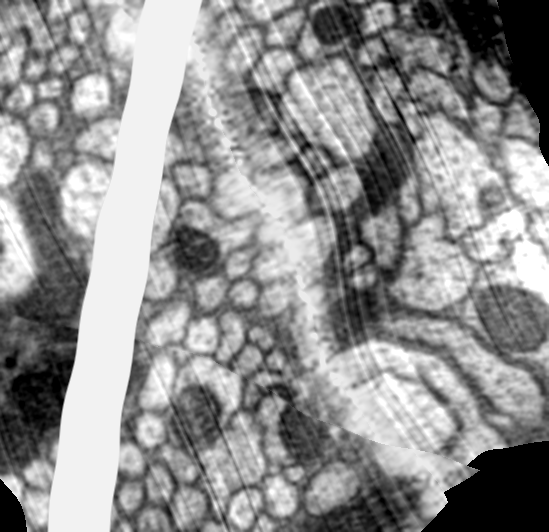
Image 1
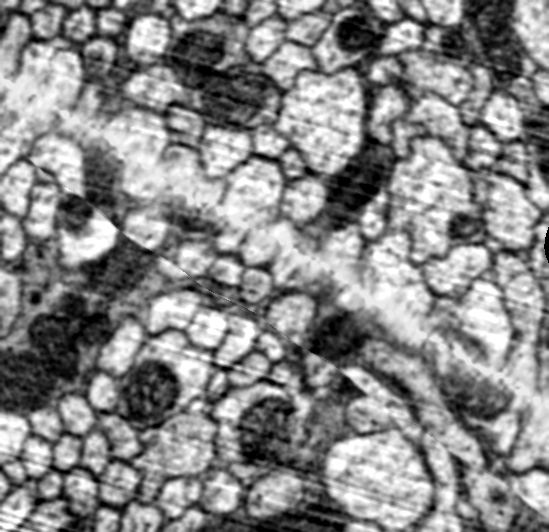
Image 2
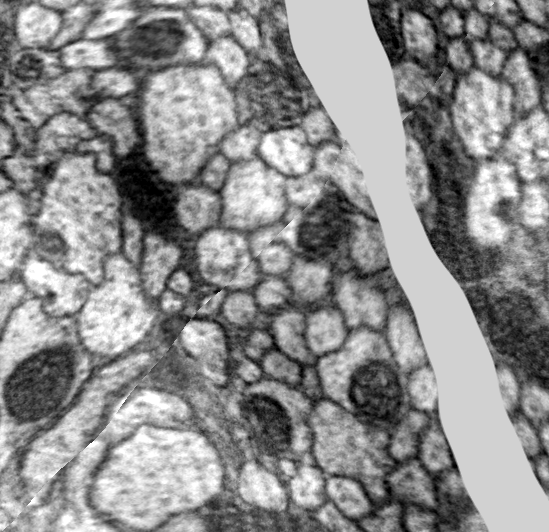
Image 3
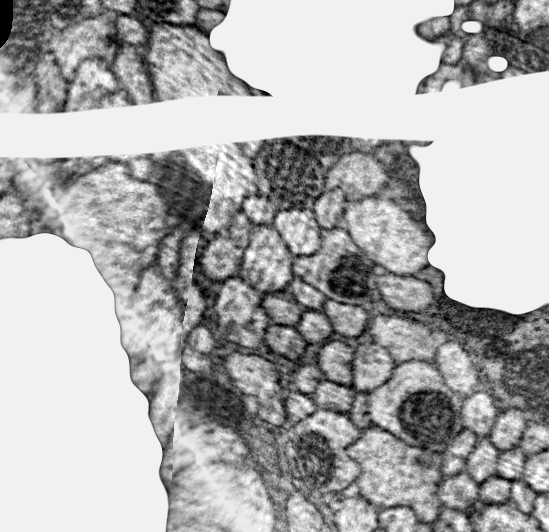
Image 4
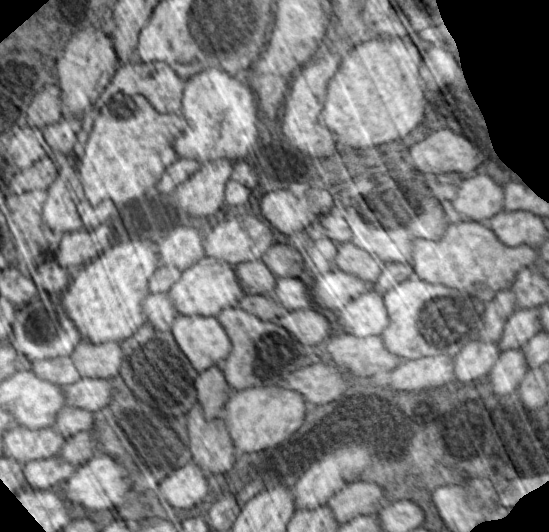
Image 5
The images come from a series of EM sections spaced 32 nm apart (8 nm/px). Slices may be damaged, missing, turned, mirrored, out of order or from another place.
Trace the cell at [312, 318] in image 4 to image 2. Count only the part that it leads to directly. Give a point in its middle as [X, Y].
[227, 272]

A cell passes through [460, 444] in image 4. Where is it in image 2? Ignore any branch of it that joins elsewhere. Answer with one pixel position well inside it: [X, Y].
[124, 437]

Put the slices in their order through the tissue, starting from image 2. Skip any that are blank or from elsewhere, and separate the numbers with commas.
2, 1, 3, 5, 4

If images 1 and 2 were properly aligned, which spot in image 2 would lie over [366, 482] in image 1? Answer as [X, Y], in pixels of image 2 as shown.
[310, 496]

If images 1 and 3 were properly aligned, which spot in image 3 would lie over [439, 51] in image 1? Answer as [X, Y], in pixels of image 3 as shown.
[32, 102]

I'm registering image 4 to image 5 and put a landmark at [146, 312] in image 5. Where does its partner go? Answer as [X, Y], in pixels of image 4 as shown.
[253, 200]

